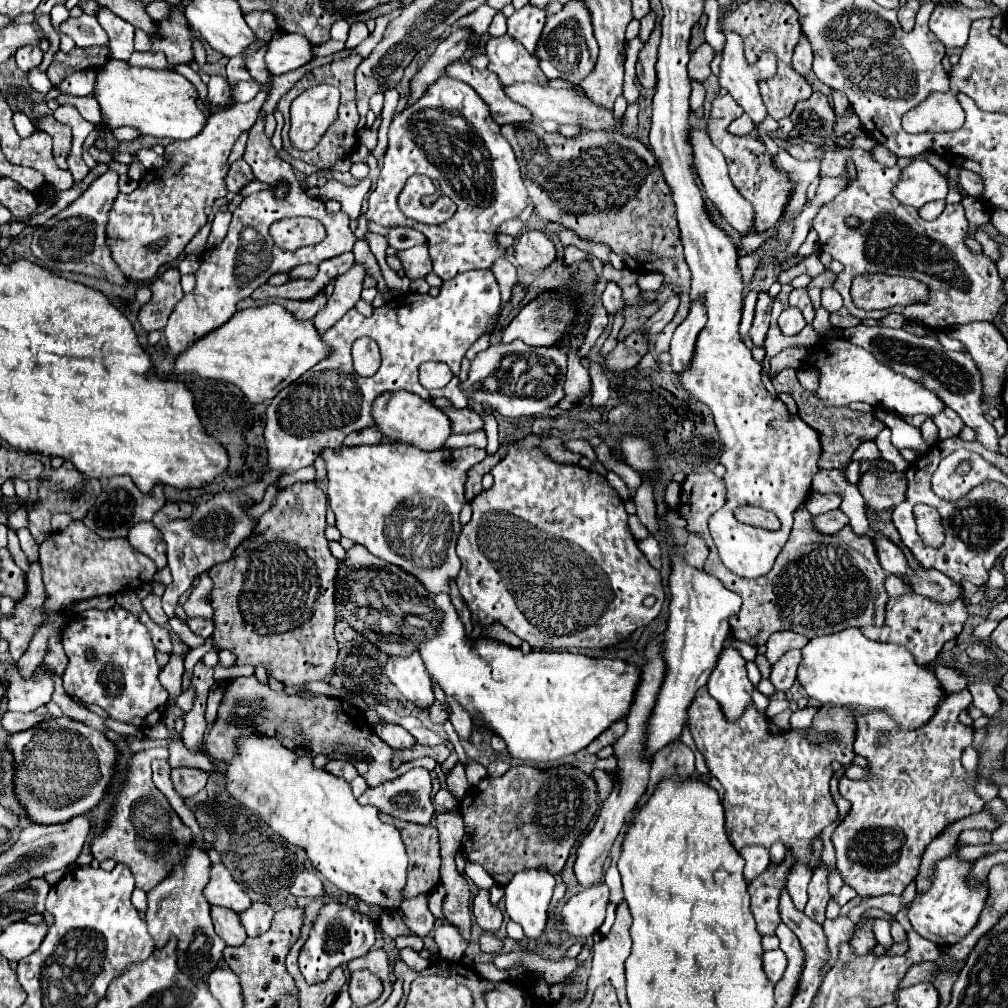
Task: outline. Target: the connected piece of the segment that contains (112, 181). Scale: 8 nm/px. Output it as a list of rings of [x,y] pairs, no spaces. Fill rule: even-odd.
[[[107,170],[73,204],[69,204],[65,210],[61,210],[45,224],[41,224],[41,228],[33,234],[31,250],[43,262],[45,268],[53,272],[79,272],[79,274],[103,278],[117,286],[129,284],[129,280],[111,260],[111,252],[105,244],[107,212],[113,206],[115,196],[119,194],[117,182],[119,182],[119,174],[115,170]],[[73,218],[81,218],[81,220],[73,220]]]

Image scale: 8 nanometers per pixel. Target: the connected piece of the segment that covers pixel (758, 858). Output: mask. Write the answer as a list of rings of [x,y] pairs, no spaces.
[[[743,848],[741,856],[745,860],[743,876],[747,882],[757,878],[769,866],[769,850],[767,848]]]

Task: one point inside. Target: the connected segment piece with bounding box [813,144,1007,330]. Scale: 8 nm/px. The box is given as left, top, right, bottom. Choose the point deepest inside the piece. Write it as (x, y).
(963, 286)

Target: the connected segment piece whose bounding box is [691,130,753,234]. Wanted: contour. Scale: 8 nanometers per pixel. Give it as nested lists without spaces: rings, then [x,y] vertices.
[[[691,130],[691,142],[693,142],[693,164],[699,172],[705,196],[719,208],[719,212],[725,216],[725,220],[741,234],[747,234],[751,230],[751,220],[753,220],[753,206],[741,198],[741,194],[737,192],[737,188],[733,186],[729,174],[727,174],[727,164],[725,158],[721,156],[721,152],[713,146],[713,142],[709,140],[709,136],[701,130]]]

